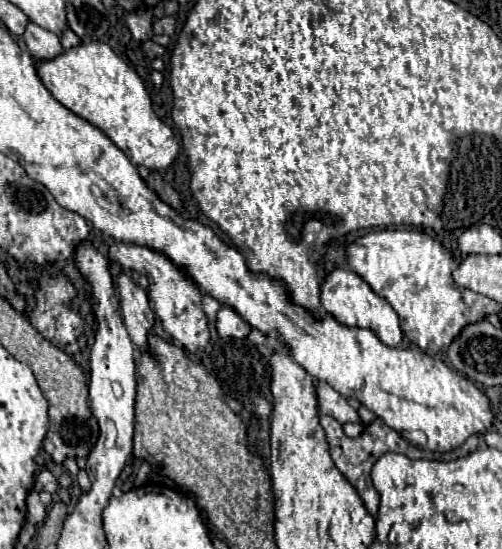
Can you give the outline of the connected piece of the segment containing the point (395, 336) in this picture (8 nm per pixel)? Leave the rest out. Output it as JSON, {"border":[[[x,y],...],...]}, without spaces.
{"border":[[[335,269],[327,277],[327,281],[321,287],[321,305],[341,325],[371,329],[387,347],[397,347],[403,339],[401,327],[399,327],[399,315],[395,313],[395,309],[383,297],[379,297],[357,273],[349,269]]]}

